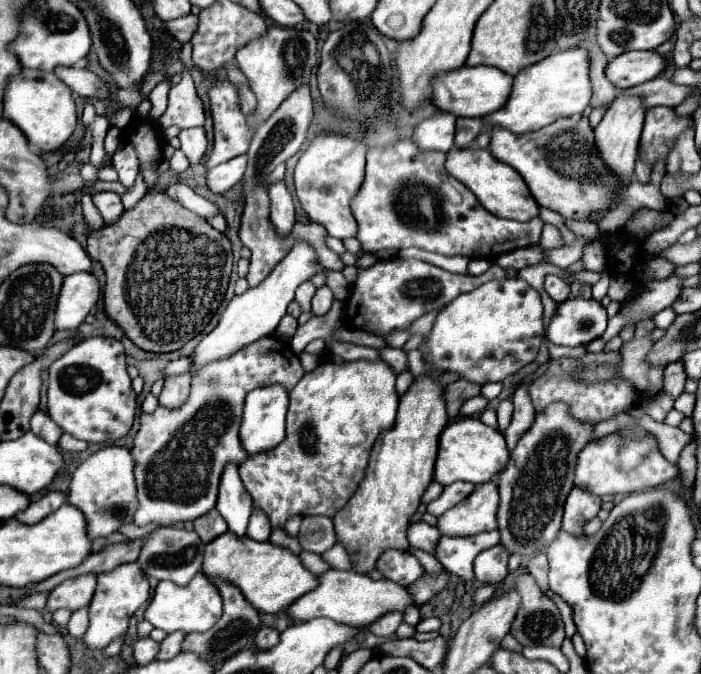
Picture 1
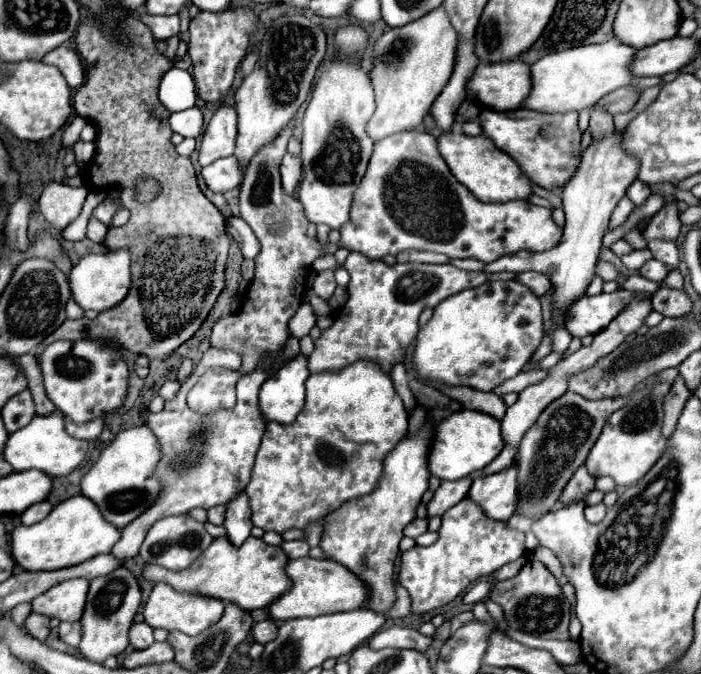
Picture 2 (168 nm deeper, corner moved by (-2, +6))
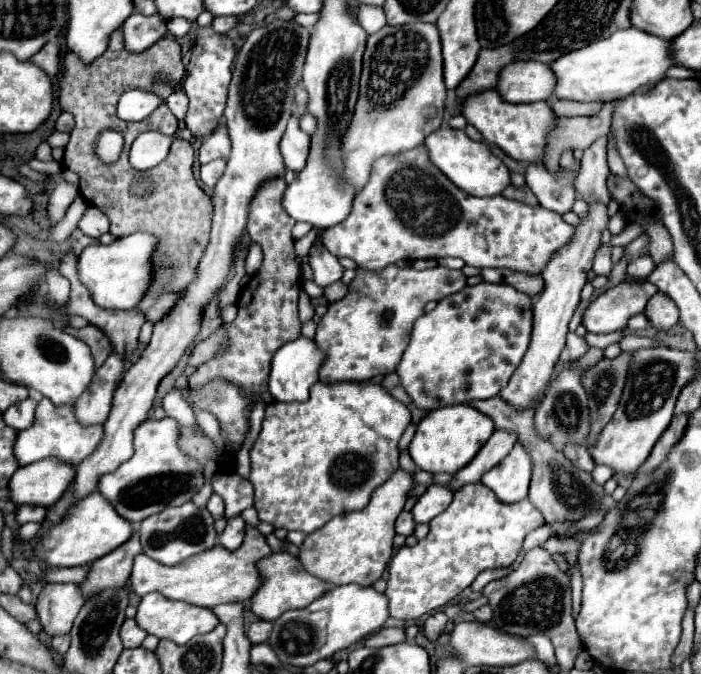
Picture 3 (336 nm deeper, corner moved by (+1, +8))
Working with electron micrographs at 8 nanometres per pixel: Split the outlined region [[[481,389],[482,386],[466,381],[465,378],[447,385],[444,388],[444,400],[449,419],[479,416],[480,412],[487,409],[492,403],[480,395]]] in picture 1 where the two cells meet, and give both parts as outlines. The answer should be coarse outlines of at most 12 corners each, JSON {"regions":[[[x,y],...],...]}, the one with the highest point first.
{"regions":[[[459,378],[444,388],[450,420],[460,418],[466,400],[481,394],[482,386]],[[483,395],[465,401],[460,417],[479,416],[491,404]]]}

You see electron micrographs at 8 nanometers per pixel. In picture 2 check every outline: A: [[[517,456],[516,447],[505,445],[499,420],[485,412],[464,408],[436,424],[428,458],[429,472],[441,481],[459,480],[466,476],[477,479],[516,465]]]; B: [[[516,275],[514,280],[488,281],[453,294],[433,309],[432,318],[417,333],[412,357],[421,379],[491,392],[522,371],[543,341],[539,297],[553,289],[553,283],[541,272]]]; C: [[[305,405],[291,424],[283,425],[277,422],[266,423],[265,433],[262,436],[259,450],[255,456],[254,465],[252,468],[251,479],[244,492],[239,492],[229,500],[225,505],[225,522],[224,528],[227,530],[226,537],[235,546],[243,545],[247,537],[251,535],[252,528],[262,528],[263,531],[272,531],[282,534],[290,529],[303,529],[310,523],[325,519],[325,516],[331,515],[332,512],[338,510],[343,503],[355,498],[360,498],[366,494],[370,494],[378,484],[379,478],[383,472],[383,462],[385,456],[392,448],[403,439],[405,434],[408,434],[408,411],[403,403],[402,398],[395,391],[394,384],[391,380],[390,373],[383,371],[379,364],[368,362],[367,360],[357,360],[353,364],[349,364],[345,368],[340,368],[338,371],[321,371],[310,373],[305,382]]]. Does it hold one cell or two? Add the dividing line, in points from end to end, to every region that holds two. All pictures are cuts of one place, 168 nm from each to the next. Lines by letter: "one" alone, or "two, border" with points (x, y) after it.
A: two, border (506, 446), (485, 467), (469, 475)
B: two, border (515, 279), (524, 283), (538, 297)
C: two, border (245, 491), (250, 509), (254, 526)

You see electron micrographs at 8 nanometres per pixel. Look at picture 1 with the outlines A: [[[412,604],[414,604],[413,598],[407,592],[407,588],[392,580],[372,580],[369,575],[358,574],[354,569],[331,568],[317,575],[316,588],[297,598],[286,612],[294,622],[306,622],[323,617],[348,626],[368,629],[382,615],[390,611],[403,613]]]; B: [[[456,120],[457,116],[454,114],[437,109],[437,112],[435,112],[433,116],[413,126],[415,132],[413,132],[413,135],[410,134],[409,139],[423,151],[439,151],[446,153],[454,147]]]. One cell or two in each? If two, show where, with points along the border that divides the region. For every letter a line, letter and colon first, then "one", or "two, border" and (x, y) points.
A: one
B: one

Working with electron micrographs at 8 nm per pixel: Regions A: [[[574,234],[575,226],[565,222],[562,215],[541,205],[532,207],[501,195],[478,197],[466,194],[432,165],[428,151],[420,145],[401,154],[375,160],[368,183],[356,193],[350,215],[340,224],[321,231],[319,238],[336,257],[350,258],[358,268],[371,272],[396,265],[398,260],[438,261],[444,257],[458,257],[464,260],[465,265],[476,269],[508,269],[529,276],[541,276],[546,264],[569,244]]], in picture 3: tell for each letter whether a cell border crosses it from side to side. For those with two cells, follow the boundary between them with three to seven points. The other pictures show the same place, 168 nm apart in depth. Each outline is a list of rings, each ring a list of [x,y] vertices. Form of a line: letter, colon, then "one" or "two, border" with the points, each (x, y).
A: one

